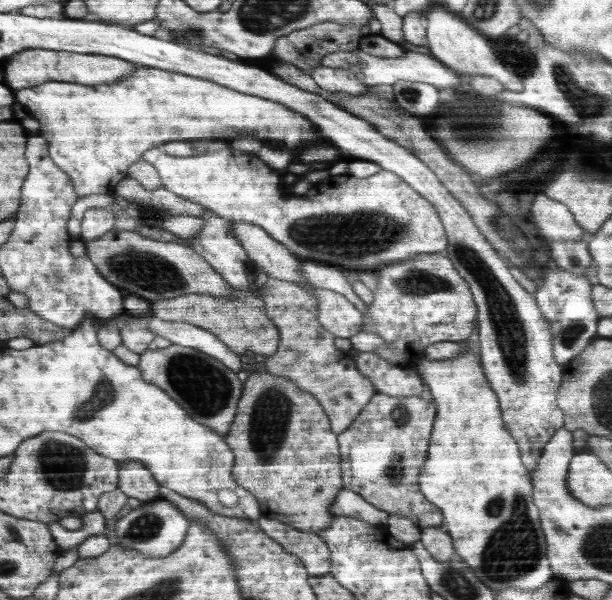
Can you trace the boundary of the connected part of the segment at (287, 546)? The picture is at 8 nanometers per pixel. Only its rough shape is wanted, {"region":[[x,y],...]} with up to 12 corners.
{"region":[[264,514],[256,523],[304,561],[310,576],[332,569],[332,553],[316,532]]}

